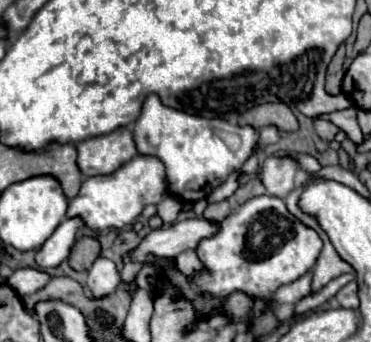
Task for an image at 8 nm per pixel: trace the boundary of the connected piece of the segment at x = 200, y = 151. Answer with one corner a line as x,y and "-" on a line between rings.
156,93
148,95
142,113
134,125
138,153
156,155
166,165
170,191
186,205
204,199
214,187
224,183
230,173
238,171
256,147
258,131
252,127
232,125
224,119
204,119
166,107

